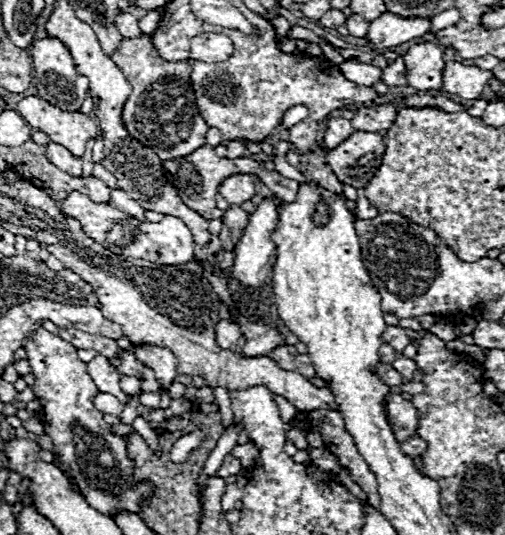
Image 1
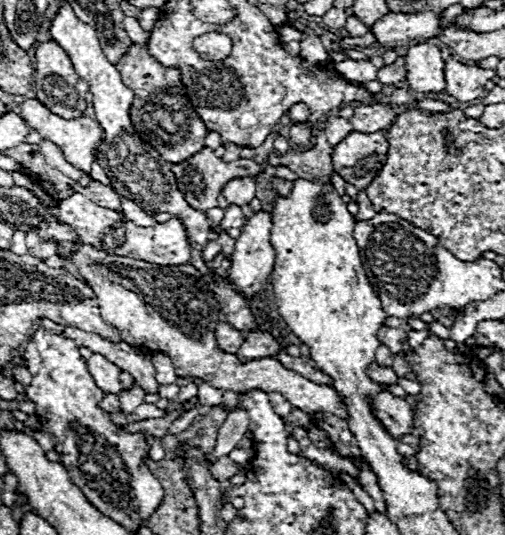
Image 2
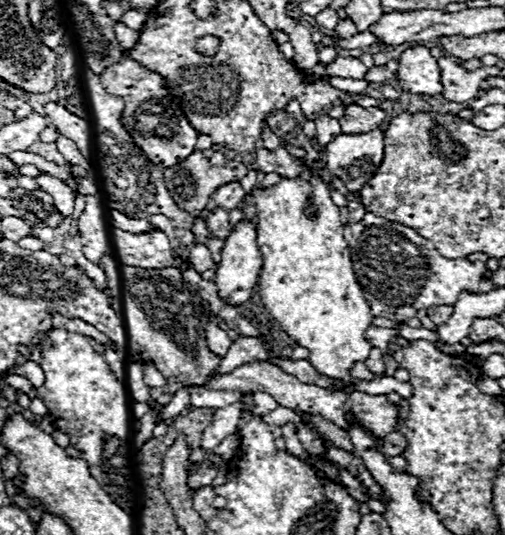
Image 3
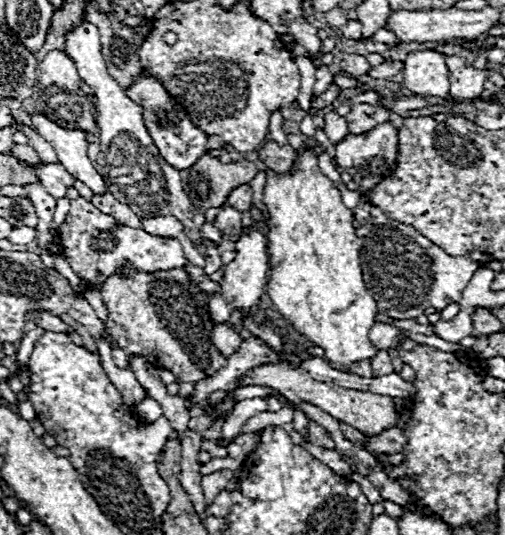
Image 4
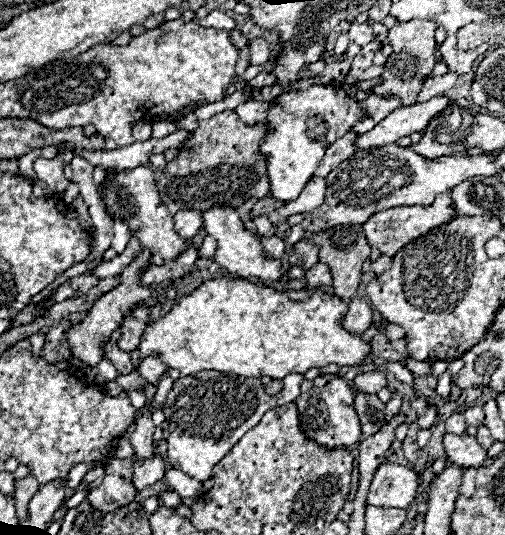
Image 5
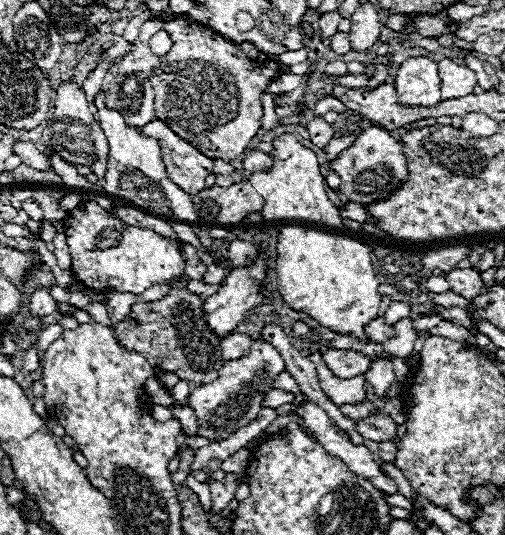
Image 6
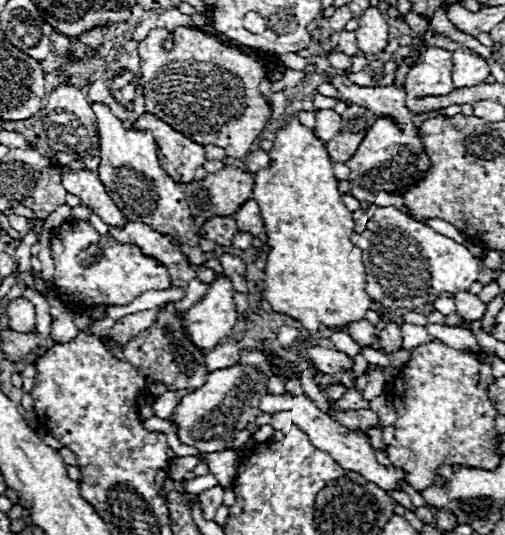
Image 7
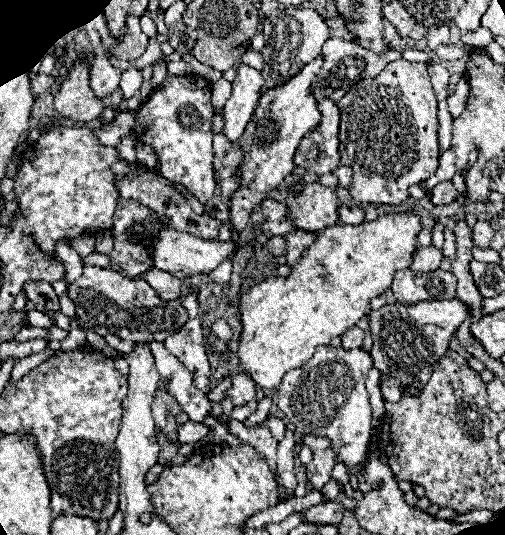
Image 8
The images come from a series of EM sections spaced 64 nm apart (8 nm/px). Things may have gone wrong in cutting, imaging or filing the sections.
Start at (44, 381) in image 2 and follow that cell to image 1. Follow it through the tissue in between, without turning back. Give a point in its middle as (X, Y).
(98, 461)

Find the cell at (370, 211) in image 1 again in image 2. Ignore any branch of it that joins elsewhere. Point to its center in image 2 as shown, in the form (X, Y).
(366, 211)

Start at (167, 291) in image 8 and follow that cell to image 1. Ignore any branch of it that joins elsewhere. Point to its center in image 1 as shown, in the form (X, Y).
(228, 335)

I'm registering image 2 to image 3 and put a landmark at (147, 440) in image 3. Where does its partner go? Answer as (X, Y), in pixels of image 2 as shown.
(166, 438)

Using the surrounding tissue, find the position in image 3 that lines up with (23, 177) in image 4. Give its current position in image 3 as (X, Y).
(42, 175)

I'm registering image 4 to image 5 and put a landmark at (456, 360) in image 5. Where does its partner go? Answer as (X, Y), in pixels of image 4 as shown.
(289, 47)

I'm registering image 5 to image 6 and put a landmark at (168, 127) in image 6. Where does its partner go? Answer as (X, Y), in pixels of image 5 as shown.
(432, 221)

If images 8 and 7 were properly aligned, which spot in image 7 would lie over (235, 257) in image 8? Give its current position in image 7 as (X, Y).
(233, 285)

